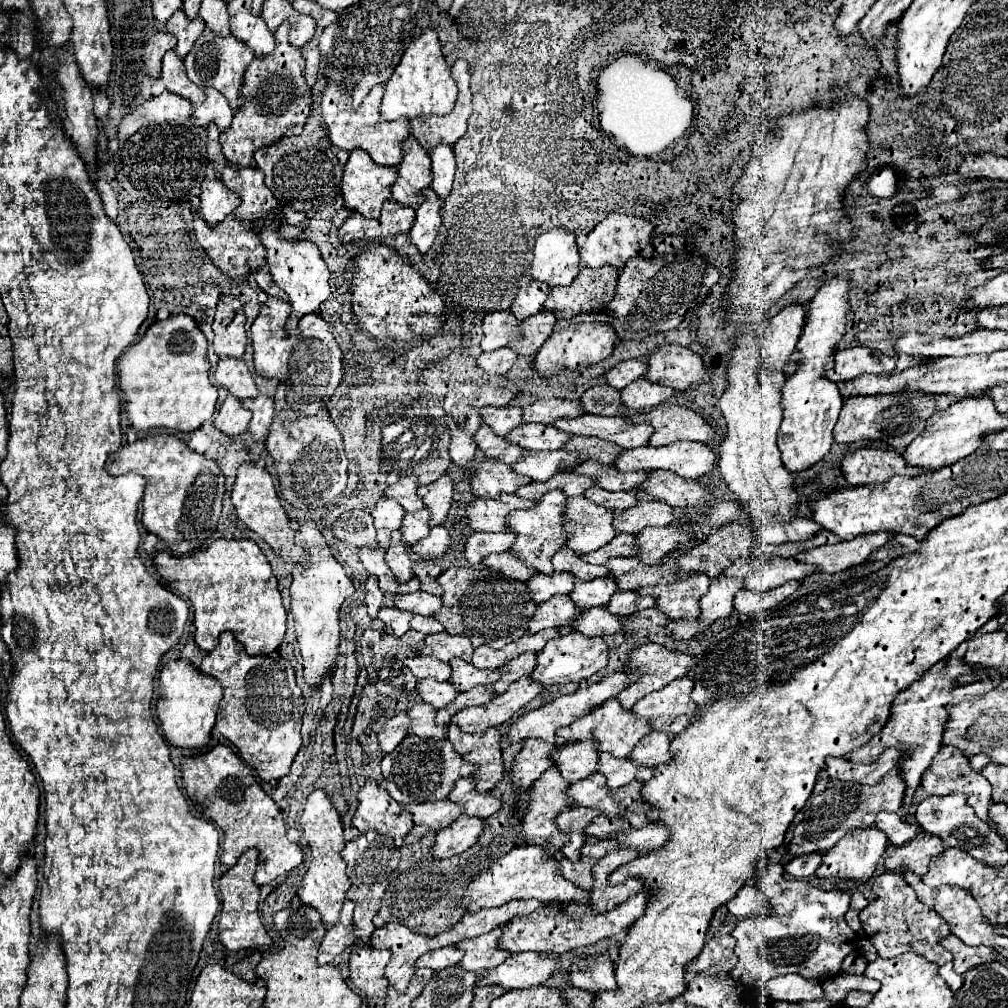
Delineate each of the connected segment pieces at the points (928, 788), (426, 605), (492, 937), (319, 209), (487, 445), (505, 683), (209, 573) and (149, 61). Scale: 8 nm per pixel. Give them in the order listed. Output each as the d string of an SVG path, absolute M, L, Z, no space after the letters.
M943 745L941 751L933 757L931 765L925 769L925 773L921 777L921 787L925 789L927 795L939 795L939 797L949 795L949 793L967 795L967 803L975 809L975 815L991 825L991 821L987 817L987 809L991 805L991 785L987 783L987 779L981 773L971 769L969 759L963 757L963 753L959 753L959 749L955 749L953 745Z
M419 591L419 593L409 593L409 595L397 595L395 605L401 611L411 611L419 615L435 615L441 609L441 597Z
M503 927L493 929L491 933L479 935L475 939L463 939L457 943L457 947L461 947L465 951L465 957L461 959L461 967L465 967L467 971L487 971L493 969L495 965L501 965L507 957L515 955L515 953L507 953L505 949L499 949L499 935L503 933Z
M309 117L301 135L283 137L283 141L275 141L275 145L267 145L257 149L253 155L255 165L265 173L265 183L279 205L287 205L291 209L299 209L307 215L307 229L299 235L319 245L341 243L339 241L339 225L351 213L341 199L341 179L343 167L333 151L327 129L317 117Z
M489 425L479 427L479 431L475 433L475 441L477 441L479 449L485 453L485 457L499 459L507 465L521 461L521 457L525 455L525 449L519 449L519 445L511 445L507 439L493 433L493 429Z
M521 653L519 657L515 657L509 663L505 663L499 669L501 671L501 679L493 685L495 693L503 693L511 685L511 681L517 681L523 675L531 675L533 669L535 669L535 661L537 661L535 653Z
M217 539L205 550L199 550L195 555L175 557L167 551L159 551L155 555L157 571L167 581L167 585L179 595L187 597L193 607L193 623L195 623L195 643L203 651L211 651L217 645L217 637L223 631L231 631L239 643L245 647L247 655L269 655L275 651L285 635L285 609L281 605L281 595L277 591L277 579L271 573L271 565L261 553L261 549L253 541L235 541L235 539Z
M167 31L155 33L147 41L143 61L145 61L145 69L147 69L147 75L149 77L159 77L161 75L161 59L163 59L165 51L169 51L169 49L175 47L175 43L177 43L175 41L175 35L167 33Z

